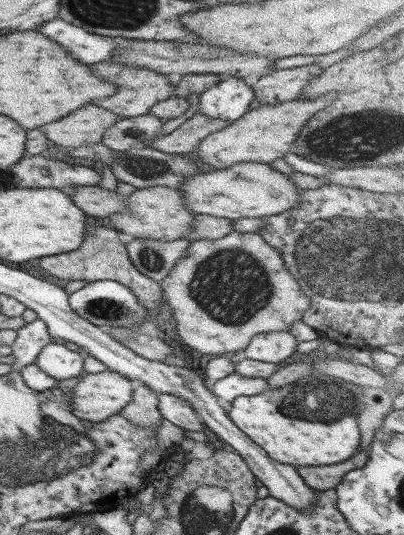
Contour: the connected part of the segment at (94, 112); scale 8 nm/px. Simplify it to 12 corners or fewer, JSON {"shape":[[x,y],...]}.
{"shape":[[93,102],[38,129],[64,149],[101,143],[122,117]]}

